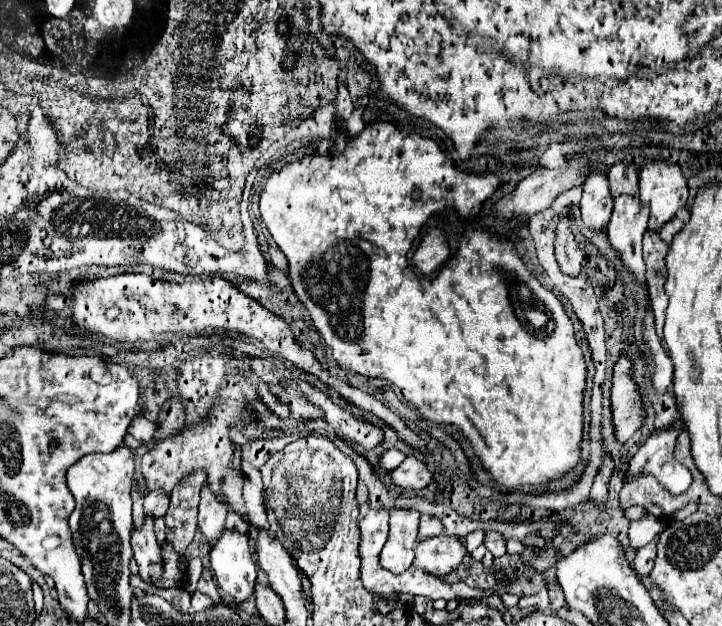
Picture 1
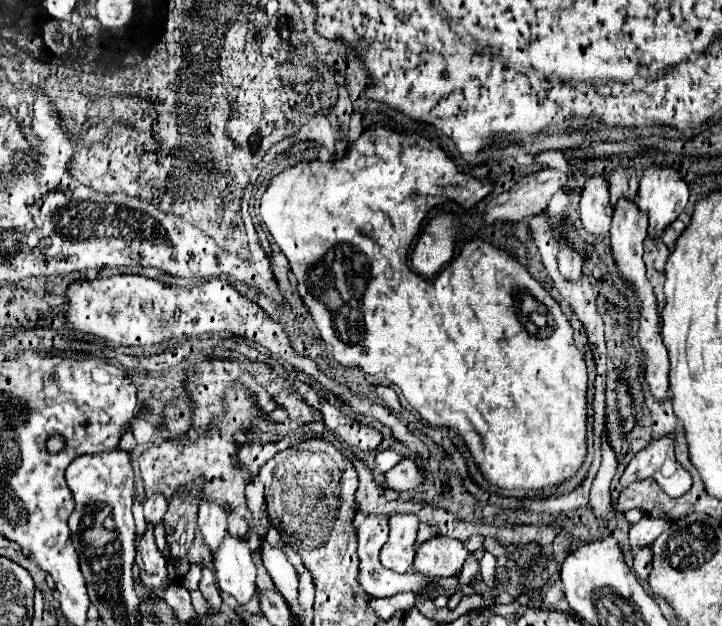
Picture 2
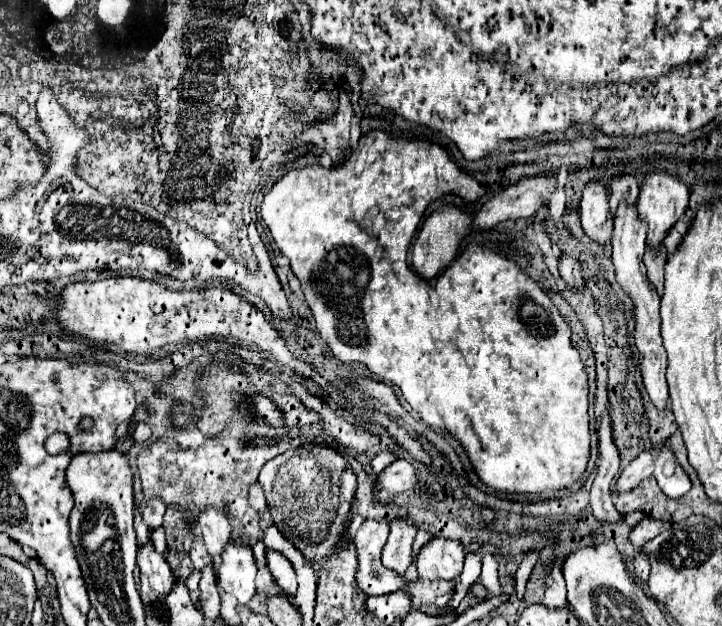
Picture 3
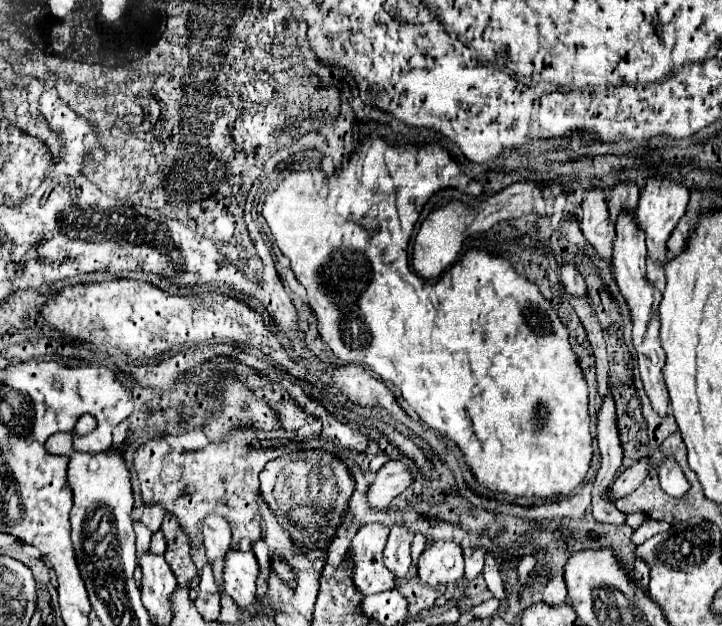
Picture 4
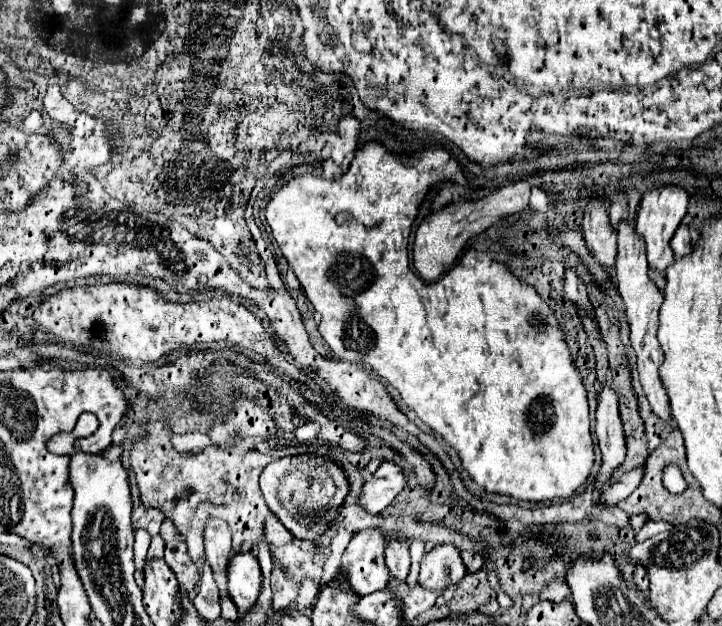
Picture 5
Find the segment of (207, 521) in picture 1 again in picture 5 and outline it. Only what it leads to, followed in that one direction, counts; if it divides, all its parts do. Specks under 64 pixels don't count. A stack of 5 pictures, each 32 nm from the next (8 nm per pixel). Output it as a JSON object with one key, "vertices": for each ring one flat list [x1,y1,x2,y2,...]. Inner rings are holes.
{"vertices":[[210,520,204,532,204,544,206,544,206,562,214,572,214,580,222,590,226,590,228,556,232,556,232,540,226,522]]}

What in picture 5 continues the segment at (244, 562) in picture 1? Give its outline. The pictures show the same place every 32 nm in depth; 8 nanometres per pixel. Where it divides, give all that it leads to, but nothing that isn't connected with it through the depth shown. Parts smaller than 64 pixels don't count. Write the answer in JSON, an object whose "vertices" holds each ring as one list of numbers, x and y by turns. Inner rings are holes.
{"vertices":[[236,554,228,566,228,592,238,608,252,608,262,586,260,564,252,554]]}

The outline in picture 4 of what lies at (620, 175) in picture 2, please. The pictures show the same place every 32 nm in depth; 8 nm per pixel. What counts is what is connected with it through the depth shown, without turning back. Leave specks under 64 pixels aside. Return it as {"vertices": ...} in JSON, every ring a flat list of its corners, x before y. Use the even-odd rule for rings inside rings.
{"vertices":[[618,184,612,194,610,194,610,220,616,224,618,216,622,212,634,212,638,206,638,198,640,198,640,190,636,188,636,184]]}

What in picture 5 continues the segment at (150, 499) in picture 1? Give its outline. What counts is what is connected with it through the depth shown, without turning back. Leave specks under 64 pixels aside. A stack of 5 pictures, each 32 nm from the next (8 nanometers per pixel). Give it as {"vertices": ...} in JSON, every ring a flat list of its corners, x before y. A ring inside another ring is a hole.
{"vertices":[[146,510,144,516,136,520,134,530,144,528,144,530,148,530,148,532,154,536,154,534,160,532,160,524,162,524,162,520,164,520,164,516,160,514,160,510]]}

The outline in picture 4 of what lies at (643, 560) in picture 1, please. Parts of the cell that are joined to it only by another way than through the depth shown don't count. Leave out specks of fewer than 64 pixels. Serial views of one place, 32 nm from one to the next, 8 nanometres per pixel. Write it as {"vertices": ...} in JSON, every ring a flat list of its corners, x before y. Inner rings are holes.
{"vertices":[[636,560,636,566,634,566,632,576,634,576,636,584,638,584,642,590,646,590,646,586,648,586,648,566,646,566,646,562]]}

